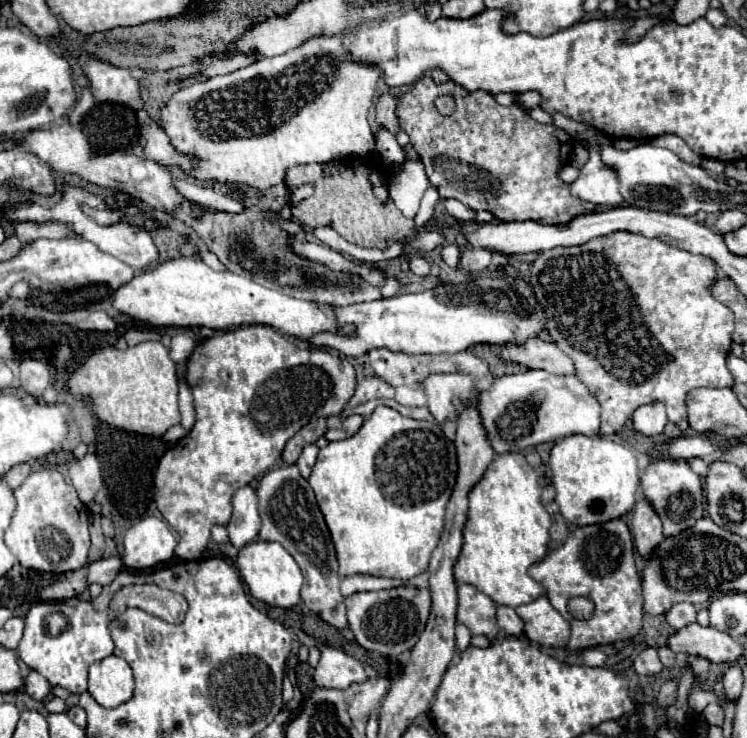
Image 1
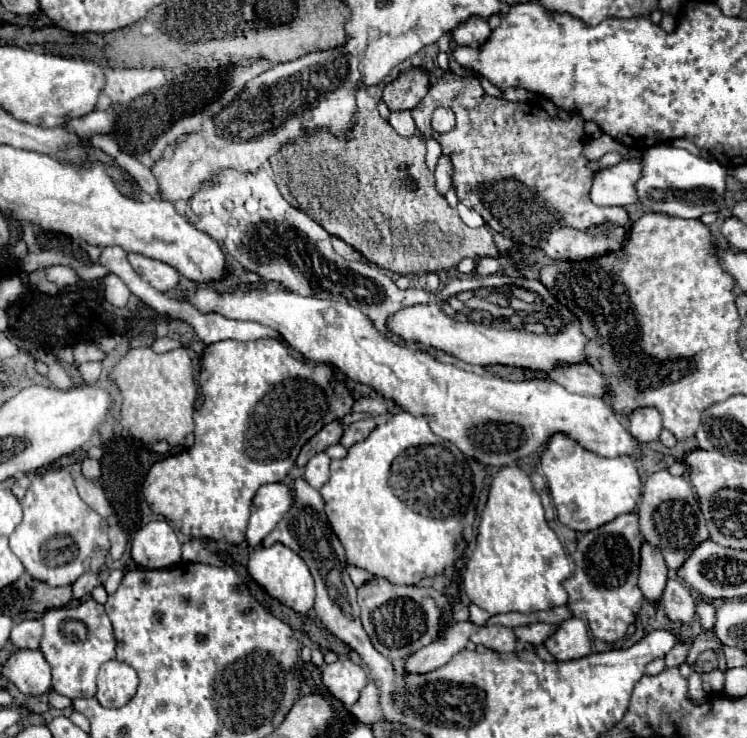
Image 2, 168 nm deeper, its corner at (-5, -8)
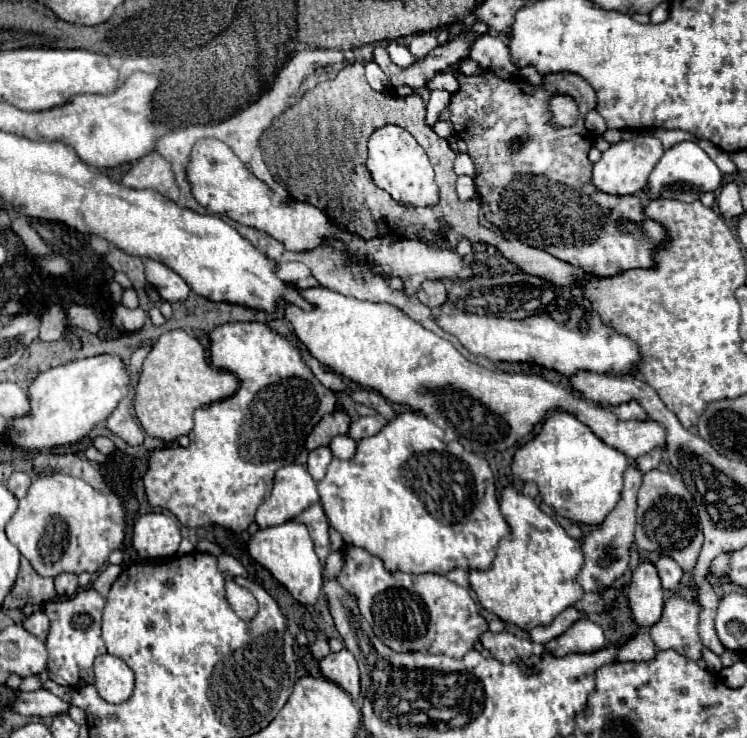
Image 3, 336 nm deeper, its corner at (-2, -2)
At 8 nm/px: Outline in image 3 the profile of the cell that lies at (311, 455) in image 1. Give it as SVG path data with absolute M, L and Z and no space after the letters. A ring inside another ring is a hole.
M327 446L325 448L317 448L317 450L311 450L309 452L309 462L307 462L309 474L319 482L325 476L327 466L329 466L331 460L333 460L333 454L331 454L331 450Z

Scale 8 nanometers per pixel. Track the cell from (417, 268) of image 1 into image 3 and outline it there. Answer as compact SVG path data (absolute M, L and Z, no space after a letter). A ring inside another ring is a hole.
M425 282L421 284L419 292L417 292L417 298L421 300L421 304L425 304L427 308L431 310L437 310L445 304L447 300L447 288L443 282Z

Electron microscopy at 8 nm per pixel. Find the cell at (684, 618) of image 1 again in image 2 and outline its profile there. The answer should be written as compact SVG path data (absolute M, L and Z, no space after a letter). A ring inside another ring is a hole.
M668 580L660 604L664 606L664 612L672 622L690 624L696 616L696 600L680 580Z

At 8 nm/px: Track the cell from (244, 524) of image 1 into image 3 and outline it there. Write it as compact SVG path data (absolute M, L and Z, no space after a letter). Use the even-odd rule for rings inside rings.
M287 464L275 474L273 492L259 506L255 520L259 528L281 524L281 520L295 518L315 502L319 502L319 492L307 468L301 464Z

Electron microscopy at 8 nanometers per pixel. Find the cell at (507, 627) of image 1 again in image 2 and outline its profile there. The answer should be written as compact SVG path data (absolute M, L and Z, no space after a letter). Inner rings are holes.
M530 624L530 626L516 626L514 634L520 642L528 642L532 646L540 646L548 634L552 634L556 626L552 624Z

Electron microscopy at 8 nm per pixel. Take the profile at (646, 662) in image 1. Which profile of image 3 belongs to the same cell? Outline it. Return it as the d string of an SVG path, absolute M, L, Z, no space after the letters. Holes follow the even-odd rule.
M637 630L633 636L627 638L617 648L617 662L643 662L643 660L653 660L657 654L657 648L653 648L653 640L649 640L647 630Z

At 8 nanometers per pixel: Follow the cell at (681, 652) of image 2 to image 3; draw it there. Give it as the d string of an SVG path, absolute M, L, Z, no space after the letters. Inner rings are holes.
M673 594L663 608L661 620L651 628L651 640L657 650L675 650L685 658L699 660L703 642L699 638L699 614L701 604L695 598Z

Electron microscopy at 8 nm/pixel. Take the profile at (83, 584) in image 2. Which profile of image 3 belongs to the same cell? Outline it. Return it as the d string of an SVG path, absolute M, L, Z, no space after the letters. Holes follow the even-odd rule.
M59 574L55 578L55 592L59 596L73 596L79 590L75 574Z

